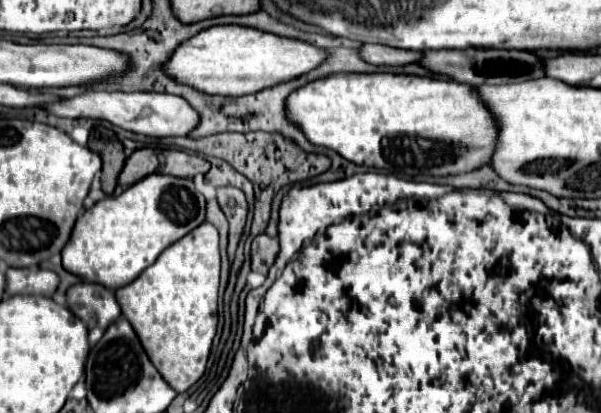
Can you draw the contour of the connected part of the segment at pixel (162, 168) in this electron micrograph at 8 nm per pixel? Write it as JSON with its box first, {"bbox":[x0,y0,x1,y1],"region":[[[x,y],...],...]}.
{"bbox":[119,148,209,186],"region":[[[141,148],[127,158],[125,168],[119,174],[119,182],[123,186],[133,186],[135,182],[139,182],[149,174],[193,178],[195,174],[205,174],[207,168],[209,168],[207,160],[201,156],[191,156],[181,150]]]}

